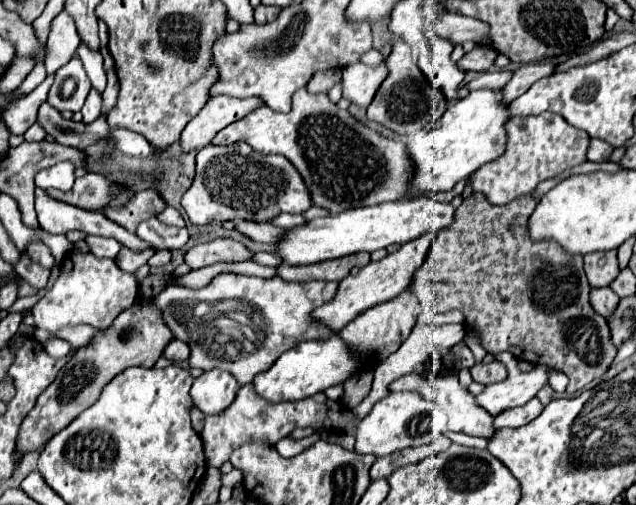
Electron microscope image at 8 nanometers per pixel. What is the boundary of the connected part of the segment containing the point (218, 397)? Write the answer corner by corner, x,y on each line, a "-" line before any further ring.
221,369
205,371
201,377
193,381
191,397
195,407
205,415
219,415
237,395
237,381
231,373

